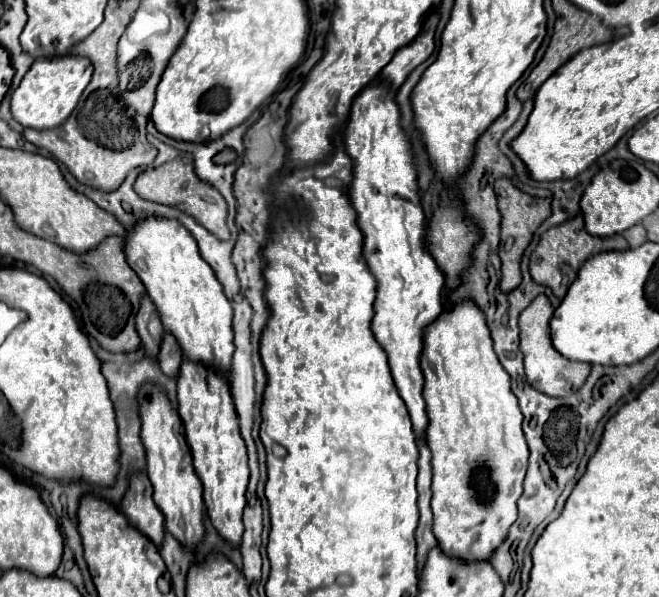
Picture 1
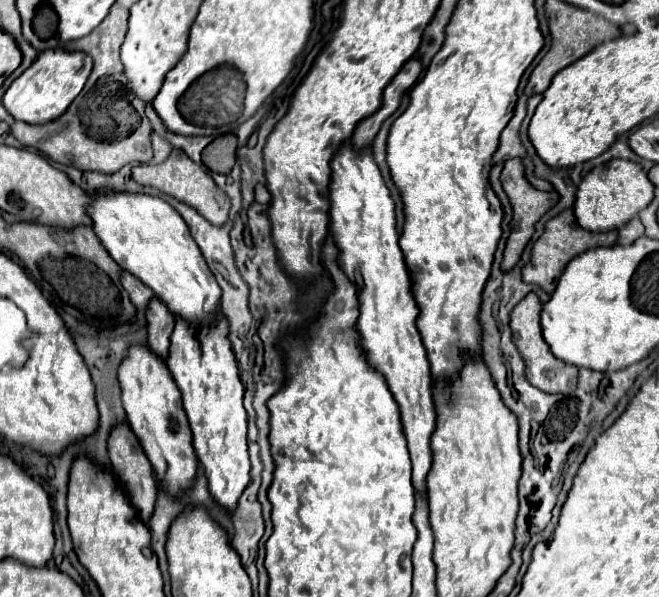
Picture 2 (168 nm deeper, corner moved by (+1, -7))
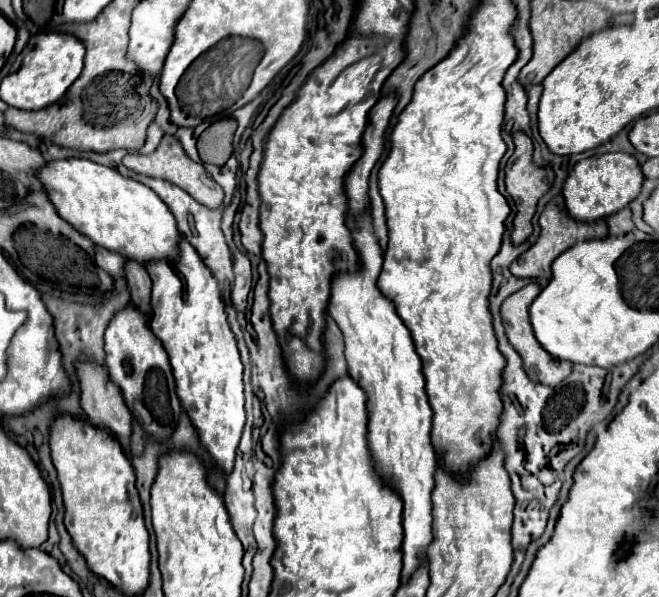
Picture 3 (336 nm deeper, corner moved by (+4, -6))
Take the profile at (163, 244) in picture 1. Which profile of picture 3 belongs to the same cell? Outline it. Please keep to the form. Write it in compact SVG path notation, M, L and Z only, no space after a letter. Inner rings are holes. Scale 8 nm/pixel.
M77 157L45 163L41 169L35 169L35 175L57 213L61 213L65 221L69 221L79 233L87 235L95 245L117 251L141 265L175 259L179 229L173 213L169 213L169 207L165 207L153 189L147 189L131 177L123 177L113 167Z

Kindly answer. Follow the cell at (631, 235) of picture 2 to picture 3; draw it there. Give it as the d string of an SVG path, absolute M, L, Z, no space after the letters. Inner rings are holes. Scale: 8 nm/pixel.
M621 209L621 213L613 215L607 219L607 225L609 225L609 235L625 235L629 233L631 229L635 229L633 221L631 221L631 209Z

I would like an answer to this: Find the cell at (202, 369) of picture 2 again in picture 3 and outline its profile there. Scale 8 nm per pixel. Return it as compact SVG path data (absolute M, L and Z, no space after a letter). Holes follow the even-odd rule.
M183 235L181 245L177 245L177 265L157 261L157 265L145 265L145 269L153 281L153 313L149 327L161 339L169 355L177 395L197 427L203 445L215 463L229 473L245 425L243 363L235 335L227 323L217 279Z

